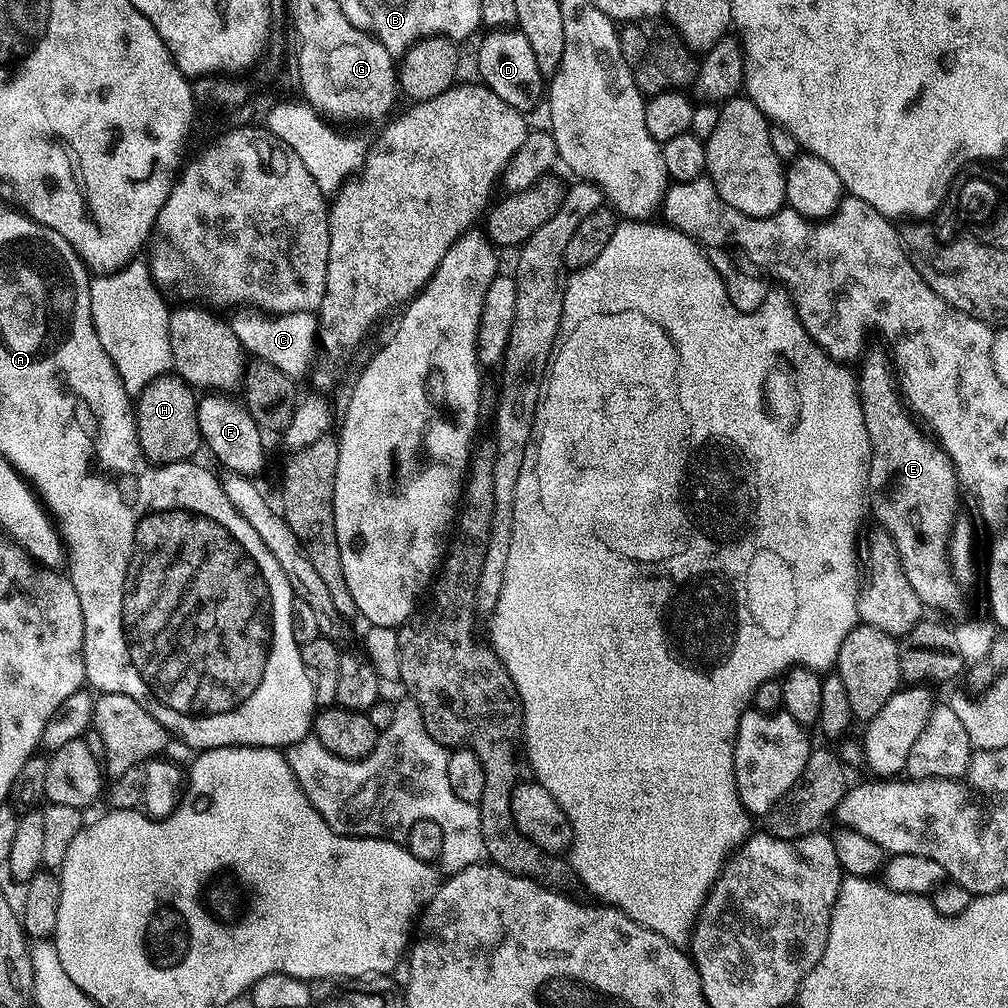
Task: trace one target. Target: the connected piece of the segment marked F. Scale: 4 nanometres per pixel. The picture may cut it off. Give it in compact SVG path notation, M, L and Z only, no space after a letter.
M204 394L196 401L196 418L198 420L198 430L200 439L205 449L212 451L212 456L224 468L229 468L229 473L237 476L255 477L256 472L264 468L264 440L262 429L254 422L254 418L248 413L247 408L239 399L231 400L228 394Z

